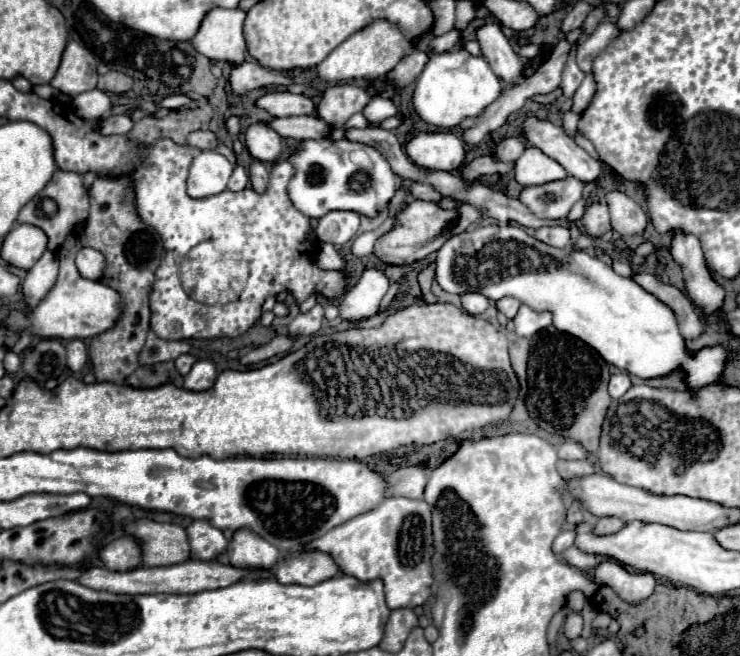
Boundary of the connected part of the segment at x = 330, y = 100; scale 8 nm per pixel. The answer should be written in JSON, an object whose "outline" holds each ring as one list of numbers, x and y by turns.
{"outline":[[331,85,323,93,323,99,317,107,317,117,323,117,323,121,331,121,335,129,343,129,347,119,355,113,361,113,367,103,369,95,361,85]]}

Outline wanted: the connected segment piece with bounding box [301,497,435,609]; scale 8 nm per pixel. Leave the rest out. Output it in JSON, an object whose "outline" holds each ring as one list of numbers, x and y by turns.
{"outline":[[389,497,385,499,377,509,363,513,359,517,353,517,351,521,331,529,331,533,319,537,319,541,311,541,311,545,303,545,303,551,321,551,331,555,335,565,339,565,339,571,345,575,351,575,363,583,381,579,385,583,385,597,389,609,413,609,417,605,427,603,431,597,431,585,435,581,433,577,433,533,431,533,431,509,421,499,407,499,407,497]]}

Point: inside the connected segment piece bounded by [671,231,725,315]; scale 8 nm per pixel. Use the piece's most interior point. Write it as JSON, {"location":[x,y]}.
{"location":[685,249]}

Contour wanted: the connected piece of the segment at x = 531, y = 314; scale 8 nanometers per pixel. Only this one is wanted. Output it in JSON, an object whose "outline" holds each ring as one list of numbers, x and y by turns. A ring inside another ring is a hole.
{"outline":[[521,305,513,323,515,323,515,333,519,337,531,337,539,329,545,329,551,325,551,313,541,313,531,309,529,305]]}

